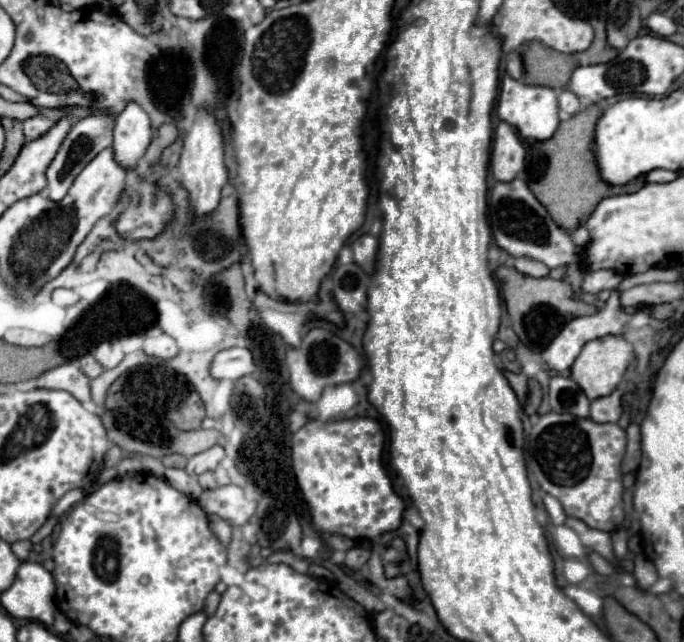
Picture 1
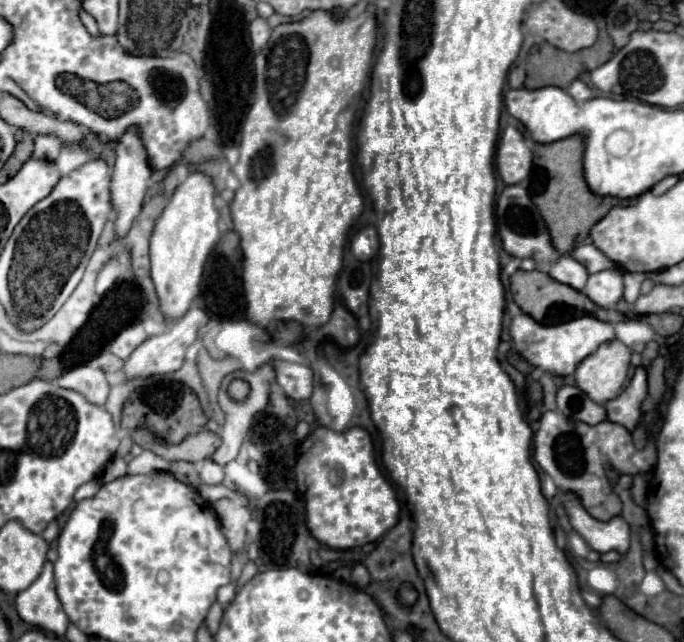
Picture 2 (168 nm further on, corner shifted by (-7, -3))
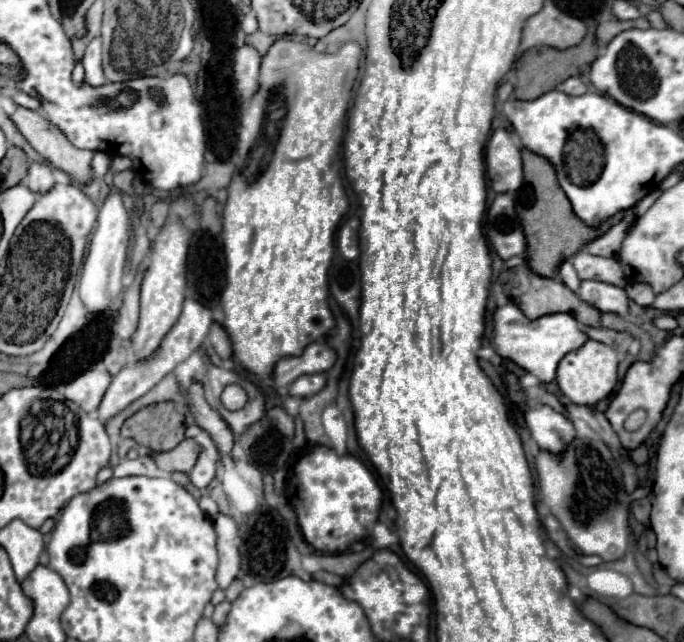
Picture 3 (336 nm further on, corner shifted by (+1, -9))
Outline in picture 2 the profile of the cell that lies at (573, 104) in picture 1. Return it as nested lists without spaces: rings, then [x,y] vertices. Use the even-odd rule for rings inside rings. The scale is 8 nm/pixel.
[[[574,80],[566,92],[568,92],[576,102],[586,102],[586,100],[590,100],[590,98],[592,98],[590,88],[588,88],[582,80]]]

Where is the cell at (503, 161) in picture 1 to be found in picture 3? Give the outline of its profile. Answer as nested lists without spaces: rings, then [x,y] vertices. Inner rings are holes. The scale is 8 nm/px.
[[[504,128],[494,130],[486,144],[486,172],[494,192],[510,192],[522,186],[520,150]]]

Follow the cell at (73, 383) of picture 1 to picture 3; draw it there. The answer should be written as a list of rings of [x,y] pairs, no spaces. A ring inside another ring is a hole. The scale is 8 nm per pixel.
[[[98,368],[88,370],[66,386],[66,398],[76,402],[78,406],[82,406],[82,410],[94,412],[106,392],[106,388],[110,386],[110,380],[112,380],[112,376],[108,370],[98,370]]]

